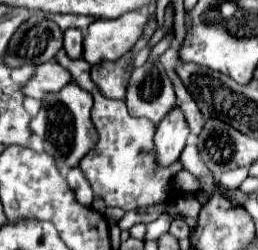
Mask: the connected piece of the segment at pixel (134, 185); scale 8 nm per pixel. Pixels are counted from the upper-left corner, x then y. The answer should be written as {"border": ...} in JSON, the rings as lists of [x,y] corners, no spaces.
{"border":[[[64,49],[56,53],[58,63],[72,73],[72,79],[82,87],[88,89],[94,95],[94,107],[92,107],[92,123],[98,133],[98,141],[92,147],[92,151],[80,161],[80,169],[90,181],[94,195],[102,197],[106,205],[110,207],[122,207],[124,211],[132,209],[142,209],[156,205],[152,195],[172,195],[172,181],[174,177],[184,169],[184,165],[174,161],[168,167],[158,167],[156,165],[156,149],[154,149],[154,133],[156,125],[148,119],[136,119],[130,117],[126,111],[124,101],[114,101],[106,99],[98,93],[94,83],[90,81],[90,65],[84,59],[68,59]]]}

